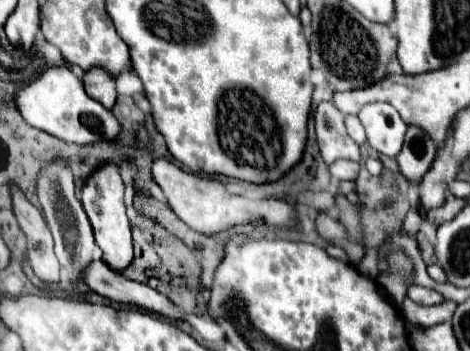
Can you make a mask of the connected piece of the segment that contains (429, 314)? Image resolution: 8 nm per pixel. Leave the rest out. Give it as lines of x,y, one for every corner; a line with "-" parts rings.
447,301
447,305
437,307
421,307
421,305
403,305
401,315
417,327
433,327
441,321
447,321
453,315
453,301

